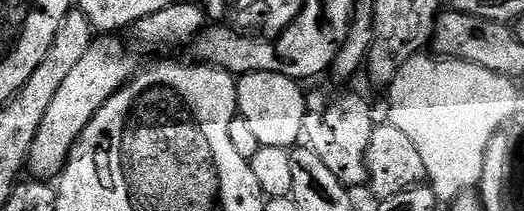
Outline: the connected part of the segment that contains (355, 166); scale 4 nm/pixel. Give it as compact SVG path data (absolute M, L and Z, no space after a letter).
M352 91L345 92L344 97L335 97L327 105L327 97L323 93L306 94L305 123L303 124L302 140L306 148L321 155L321 163L341 179L348 190L355 191L358 185L366 186L367 152L369 139L375 130L375 123L371 116L372 102L366 96Z

